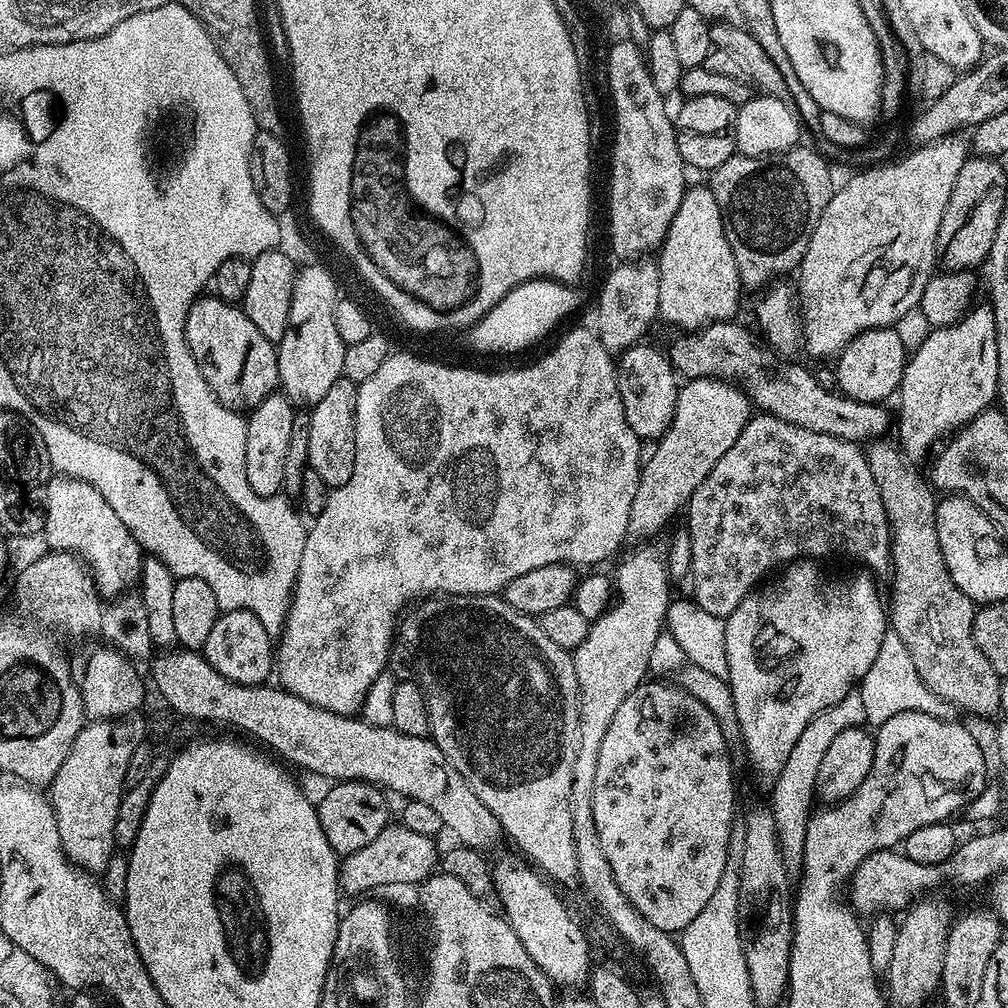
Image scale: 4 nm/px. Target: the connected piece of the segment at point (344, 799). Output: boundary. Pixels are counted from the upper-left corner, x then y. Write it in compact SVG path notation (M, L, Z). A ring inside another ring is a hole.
M341 780L331 785L332 789L318 800L316 813L322 830L337 854L347 854L362 850L369 842L374 842L378 834L388 827L388 800L377 785L362 780Z

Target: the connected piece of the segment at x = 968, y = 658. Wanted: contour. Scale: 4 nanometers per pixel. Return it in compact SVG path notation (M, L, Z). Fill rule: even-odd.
M877 438L864 448L864 456L868 459L870 474L874 474L874 482L878 482L878 494L882 494L882 506L886 510L886 518L888 519L888 527L890 529L890 577L892 576L892 604L890 600L891 631L896 632L898 638L902 638L902 642L906 642L906 650L910 650L910 658L914 658L914 670L918 670L922 682L926 682L926 686L930 686L930 690L934 690L934 694L938 694L943 700L947 700L953 709L965 708L966 711L973 712L976 716L995 717L1000 710L1000 684L1002 676L1001 673L994 670L994 666L990 666L990 658L986 658L986 654L982 654L982 650L978 650L978 646L974 642L972 623L976 617L977 605L973 604L970 597L966 594L962 594L962 590L958 590L958 586L954 586L954 578L950 578L948 567L946 566L946 558L942 558L942 546L938 542L938 530L936 529L937 493L933 491L929 481L925 477L923 480L916 473L915 466L908 464L912 463L909 457L895 443L893 444L888 441L888 438Z

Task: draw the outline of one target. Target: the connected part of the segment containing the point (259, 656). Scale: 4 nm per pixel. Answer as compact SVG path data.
M230 608L221 611L217 616L210 635L206 638L202 654L218 670L218 674L226 674L239 684L262 684L274 672L274 640L268 635L266 626L258 622L253 612L244 608Z

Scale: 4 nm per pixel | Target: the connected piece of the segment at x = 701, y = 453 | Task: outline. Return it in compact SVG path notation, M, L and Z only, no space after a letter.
M715 376L681 383L672 425L655 441L652 457L647 457L640 469L638 490L634 490L634 502L630 502L628 536L652 538L648 536L667 529L668 519L687 505L694 490L702 486L702 478L714 470L714 462L738 442L738 434L742 434L753 412L747 393L735 383Z

